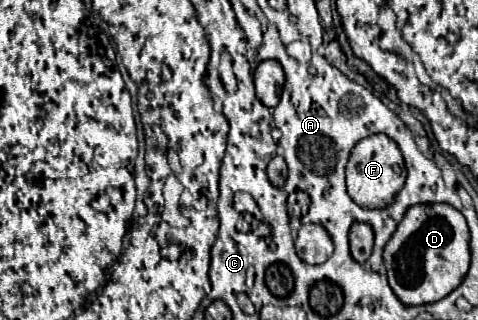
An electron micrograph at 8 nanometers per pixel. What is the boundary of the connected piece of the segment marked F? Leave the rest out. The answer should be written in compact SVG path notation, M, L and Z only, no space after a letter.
M373 133L373 135L361 139L351 149L351 157L347 161L345 175L347 175L347 191L357 205L369 207L369 209L387 207L393 201L395 193L405 183L403 155L401 155L397 143L393 139L389 139L385 133Z

